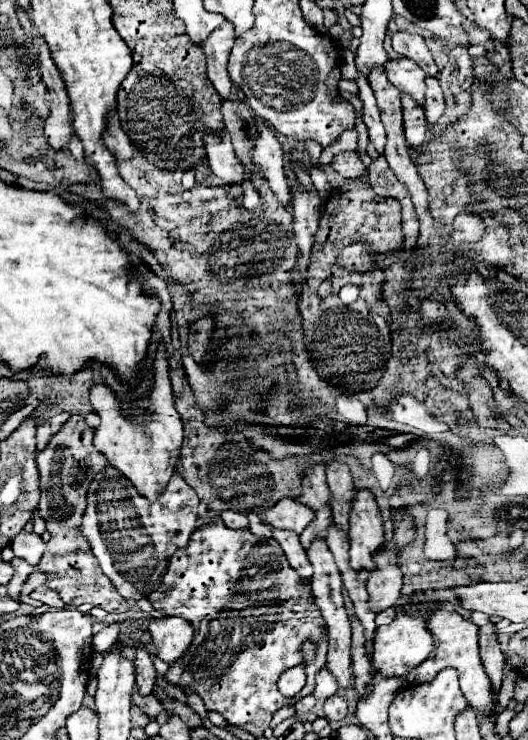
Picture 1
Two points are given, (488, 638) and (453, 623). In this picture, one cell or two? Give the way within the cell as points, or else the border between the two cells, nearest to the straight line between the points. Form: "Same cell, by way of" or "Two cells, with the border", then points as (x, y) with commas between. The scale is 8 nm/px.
Two cells, with the border (471, 621), (479, 627), (480, 657), (485, 672), (492, 680), (493, 698), (496, 700)

